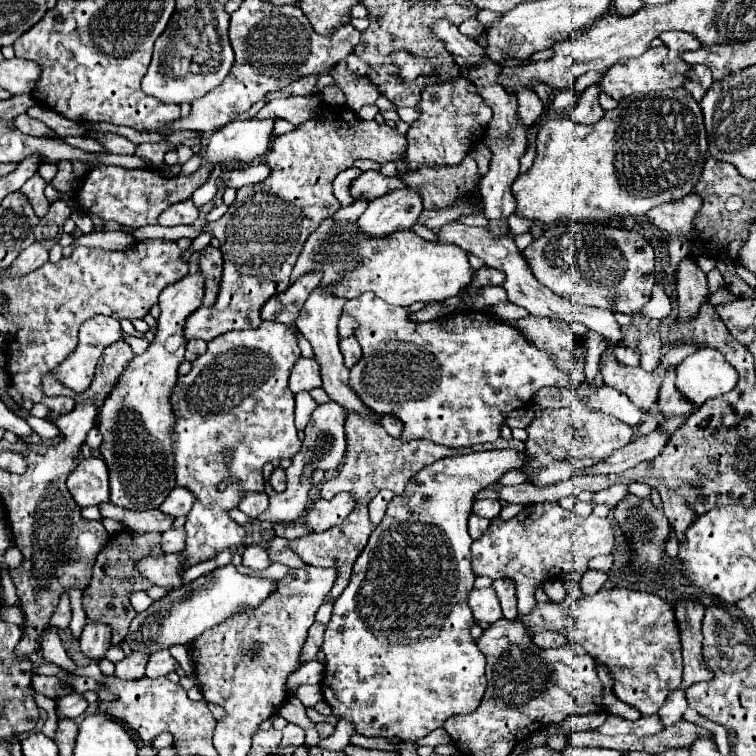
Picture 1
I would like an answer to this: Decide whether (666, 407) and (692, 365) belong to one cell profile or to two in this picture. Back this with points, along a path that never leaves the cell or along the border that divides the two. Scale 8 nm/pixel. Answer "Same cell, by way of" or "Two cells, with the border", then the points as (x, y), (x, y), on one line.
Two cells, with the border (676, 367), (674, 385), (677, 387), (678, 393), (681, 393), (682, 397), (685, 397), (686, 401), (690, 402), (690, 405), (696, 407)

